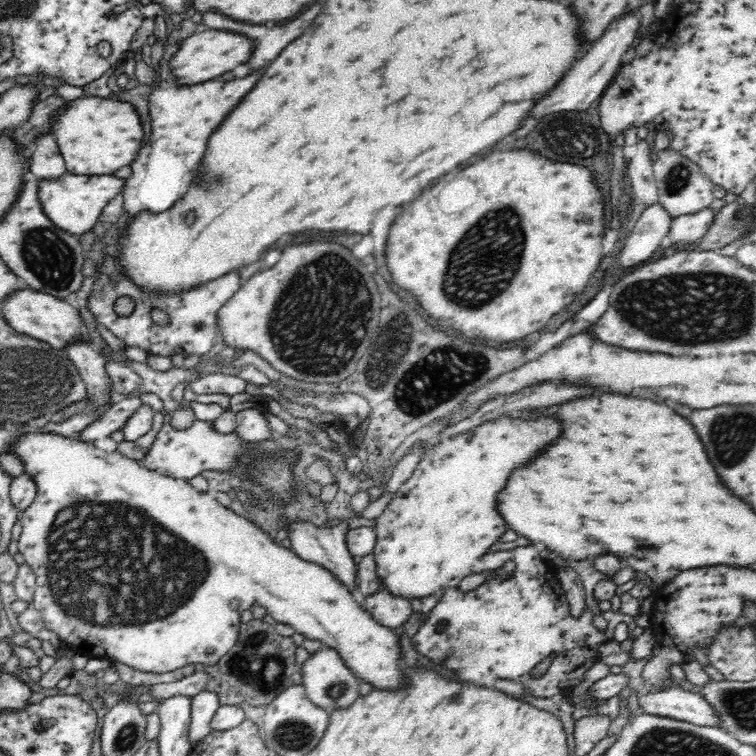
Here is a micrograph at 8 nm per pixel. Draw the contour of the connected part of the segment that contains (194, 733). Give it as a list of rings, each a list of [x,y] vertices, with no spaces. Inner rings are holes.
[[[200,691],[190,699],[190,727],[188,731],[189,745],[194,747],[204,740],[211,730],[210,720],[220,708],[215,692]]]

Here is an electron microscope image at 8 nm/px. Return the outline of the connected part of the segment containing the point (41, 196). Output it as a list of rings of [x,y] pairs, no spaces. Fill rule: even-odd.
[[[64,172],[50,180],[38,180],[37,197],[43,213],[54,227],[78,236],[96,225],[103,206],[123,188],[123,182],[124,179],[118,179],[114,174],[87,176]]]

